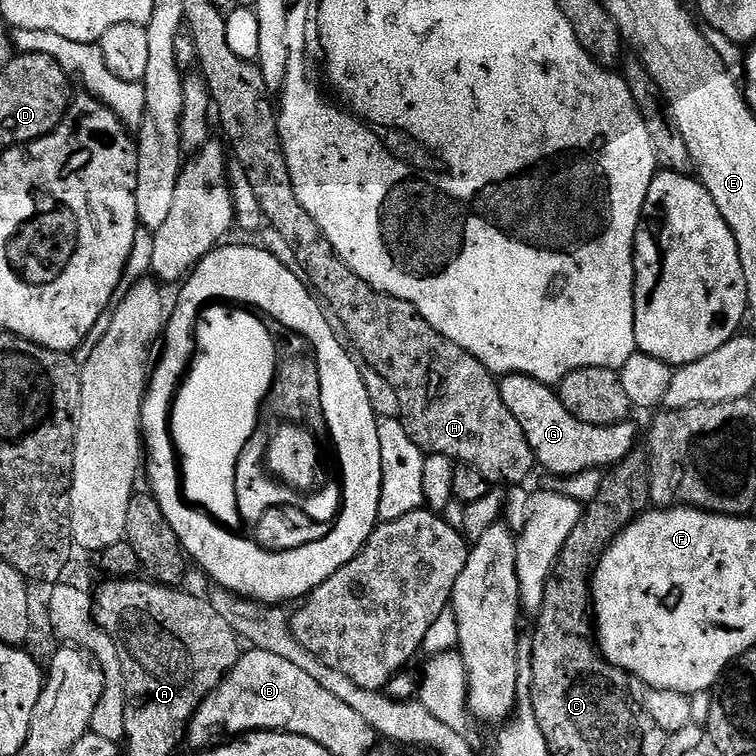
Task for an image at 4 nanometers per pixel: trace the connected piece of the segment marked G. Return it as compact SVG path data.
M506 376L499 381L499 386L502 402L506 402L506 410L518 418L522 434L526 434L526 442L530 442L530 450L536 455L537 465L552 472L553 477L573 476L595 468L607 470L622 463L637 447L636 428L632 422L610 426L578 422L578 418L562 406L559 395L533 376Z

